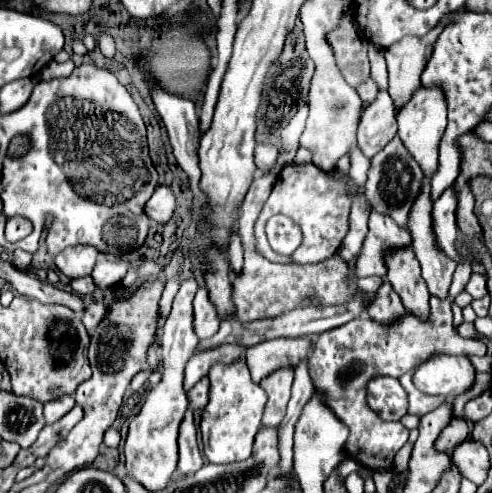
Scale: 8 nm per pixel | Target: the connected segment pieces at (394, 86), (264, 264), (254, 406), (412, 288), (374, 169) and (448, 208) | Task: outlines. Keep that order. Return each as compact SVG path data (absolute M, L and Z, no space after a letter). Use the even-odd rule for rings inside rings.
M448 13L448 17L442 17L440 25L436 25L428 35L404 37L384 51L390 79L388 93L398 107L408 103L412 93L420 87L420 73L428 57L432 55L434 41L440 35L440 29L446 29L448 25L452 25L452 21L454 13Z
M258 175L250 191L240 207L240 239L244 249L244 273L240 277L234 277L234 303L236 303L236 321L256 321L266 317L278 317L286 313L288 309L294 309L302 303L318 303L318 305L340 305L350 301L360 289L356 287L354 271L348 263L344 263L338 255L330 257L328 261L320 265L278 265L270 263L262 253L256 253L254 243L254 223L260 215L260 209L264 201L268 199L272 191L274 179L268 175ZM350 279L350 285L348 285Z
M246 359L232 365L216 363L210 373L210 399L202 411L200 431L204 443L204 455L210 463L234 463L244 461L252 455L252 443L260 429L262 411L266 405L266 393L250 379Z
M410 249L394 251L386 257L388 275L392 289L402 299L402 305L408 313L416 313L416 317L428 317L428 299L430 293L420 275L420 263L416 261Z
M396 135L372 161L366 183L366 197L376 213L388 213L402 229L408 229L408 213L412 211L412 201L420 195L420 181L424 181L424 173L420 173L420 165L412 161L408 149Z
M452 187L446 189L442 197L434 203L432 219L432 225L436 229L436 245L440 245L440 249L444 249L444 253L448 253L454 263L464 263L464 257L456 249L460 233L456 227L456 195Z

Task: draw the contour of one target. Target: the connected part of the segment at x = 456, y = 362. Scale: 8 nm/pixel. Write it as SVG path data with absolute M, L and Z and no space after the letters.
M434 355L414 373L414 385L428 395L456 397L474 385L476 369L468 357Z

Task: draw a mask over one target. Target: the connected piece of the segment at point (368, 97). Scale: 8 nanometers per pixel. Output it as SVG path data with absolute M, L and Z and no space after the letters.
M366 79L356 91L360 93L362 101L372 101L376 97L376 93L378 93L378 87L376 87L376 83L372 79Z

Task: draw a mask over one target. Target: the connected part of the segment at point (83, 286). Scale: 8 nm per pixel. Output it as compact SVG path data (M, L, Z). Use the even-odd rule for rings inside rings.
M90 275L72 279L70 285L72 285L72 289L74 289L78 295L90 295L90 293L94 293L94 289L96 289L94 283L92 283L92 277L90 277Z

